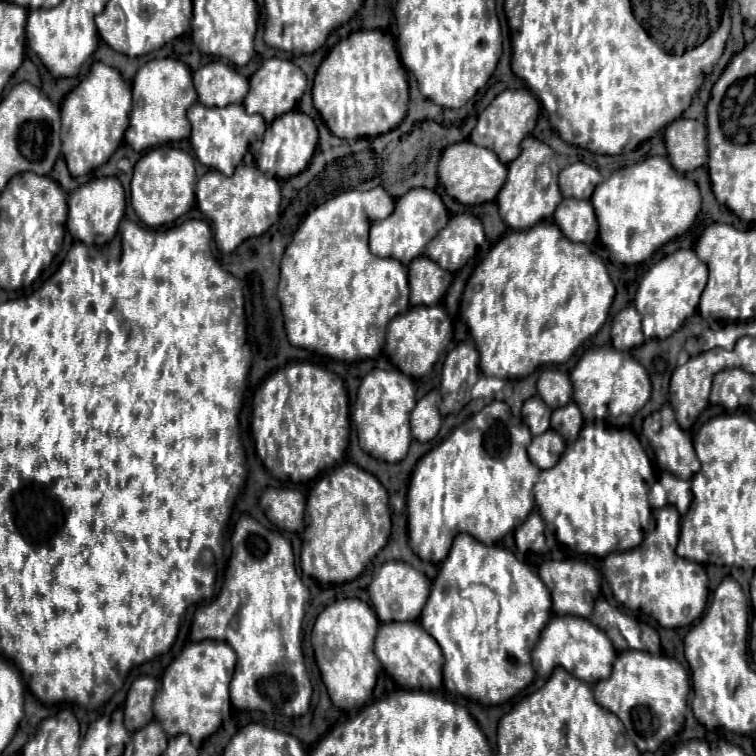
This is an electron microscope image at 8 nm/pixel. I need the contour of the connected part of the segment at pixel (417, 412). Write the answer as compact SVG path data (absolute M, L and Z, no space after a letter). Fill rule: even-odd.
M434 389L430 393L426 393L414 407L412 415L410 415L410 425L412 425L412 437L420 443L426 443L430 439L434 439L438 435L442 417L439 405L440 393Z

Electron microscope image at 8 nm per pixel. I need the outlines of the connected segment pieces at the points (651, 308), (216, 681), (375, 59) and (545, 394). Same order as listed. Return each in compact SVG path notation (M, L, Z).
M678 249L666 255L662 261L658 261L652 269L648 269L634 297L634 307L642 315L644 337L648 339L670 337L696 311L706 281L708 281L708 267L704 265L704 261L696 257L692 249Z
M223 641L189 642L162 675L160 691L154 699L156 721L168 735L186 733L200 748L223 722L224 701L236 667L236 653Z
M362 29L338 41L318 67L312 99L328 129L340 139L374 137L398 127L408 111L408 81L394 37L381 30Z
M544 369L538 377L536 387L538 387L538 395L550 409L564 407L572 397L572 383L568 375L554 369Z

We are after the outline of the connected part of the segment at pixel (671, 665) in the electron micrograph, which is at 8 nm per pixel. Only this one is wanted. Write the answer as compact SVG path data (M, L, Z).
M622 651L614 663L612 675L594 685L596 703L620 717L626 733L640 751L656 751L662 741L676 735L684 727L688 673L674 659L665 654L652 655L648 651Z

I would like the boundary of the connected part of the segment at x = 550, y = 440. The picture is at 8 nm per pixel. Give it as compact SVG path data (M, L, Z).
M548 429L548 433L532 437L532 443L528 447L528 457L536 467L550 469L552 465L556 465L564 449L565 442L561 435L553 429Z

